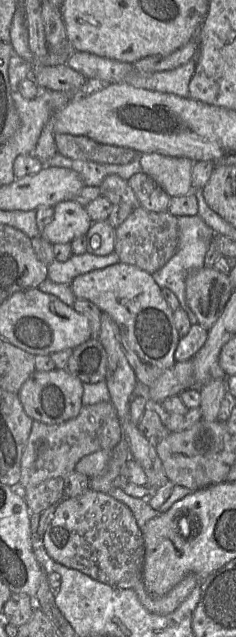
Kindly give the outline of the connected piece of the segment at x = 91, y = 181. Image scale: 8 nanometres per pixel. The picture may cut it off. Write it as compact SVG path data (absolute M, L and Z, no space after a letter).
M56 152L45 166L62 167L76 171L82 178L84 186L97 186L108 175L118 175L128 180L136 173L142 172L140 155L128 164L102 164L88 160L70 159Z

